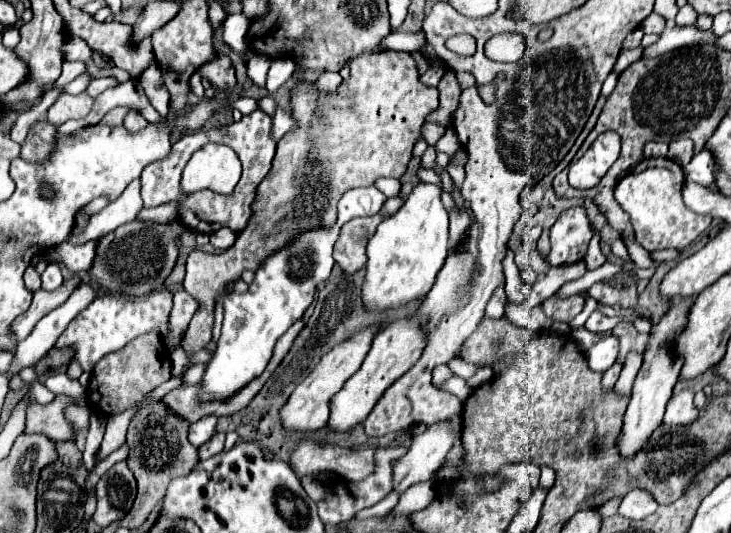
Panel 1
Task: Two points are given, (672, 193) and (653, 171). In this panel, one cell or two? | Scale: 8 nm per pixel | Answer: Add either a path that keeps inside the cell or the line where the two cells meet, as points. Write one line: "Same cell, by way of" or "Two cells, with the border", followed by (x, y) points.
Same cell, by way of (659, 184)

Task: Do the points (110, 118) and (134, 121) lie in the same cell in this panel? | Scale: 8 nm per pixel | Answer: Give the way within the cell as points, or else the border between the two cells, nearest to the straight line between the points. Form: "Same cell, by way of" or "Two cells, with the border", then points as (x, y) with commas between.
Two cells, with the border (123, 125), (125, 115), (128, 113), (129, 109)

